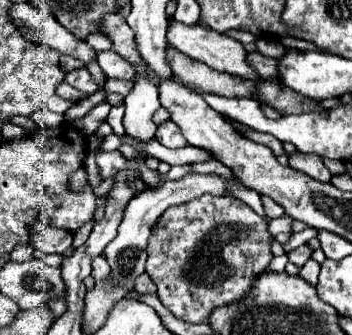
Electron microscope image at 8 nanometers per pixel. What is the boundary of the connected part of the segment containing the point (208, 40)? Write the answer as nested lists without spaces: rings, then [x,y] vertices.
[[[169,19],[167,39],[169,39],[171,47],[179,49],[181,53],[189,55],[195,61],[203,61],[207,67],[211,67],[215,71],[223,71],[223,73],[229,73],[229,75],[235,75],[235,77],[241,77],[241,79],[247,79],[247,81],[261,81],[257,71],[249,65],[247,51],[243,49],[243,45],[239,41],[227,37],[227,35],[221,35],[221,33],[215,33],[215,31],[207,31],[201,25],[187,27],[187,25],[183,25],[183,23],[175,21],[175,19]]]

